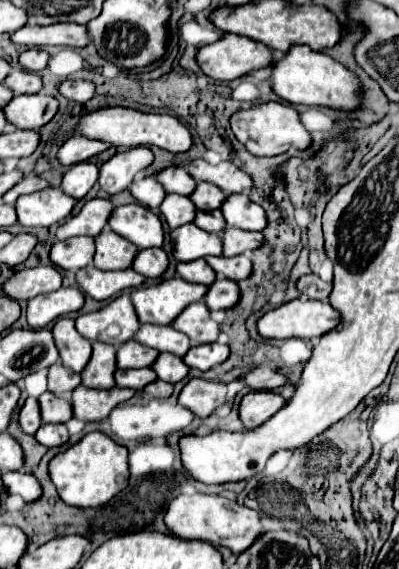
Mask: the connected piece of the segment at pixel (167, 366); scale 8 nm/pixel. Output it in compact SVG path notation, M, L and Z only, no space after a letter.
M160 353L160 359L156 359L152 369L156 371L158 379L162 379L166 383L172 383L172 385L182 381L190 371L190 367L180 357L176 357L172 353Z

